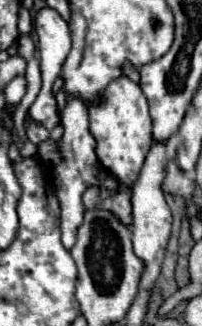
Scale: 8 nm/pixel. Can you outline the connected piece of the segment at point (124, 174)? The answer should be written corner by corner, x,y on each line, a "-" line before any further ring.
121,76
121,80
113,80
113,84
109,84
109,88
105,90
103,106
89,108
89,128
97,140
97,158
103,168
125,186
131,186
137,180
145,154
153,144
149,104
139,84
131,82
127,76

